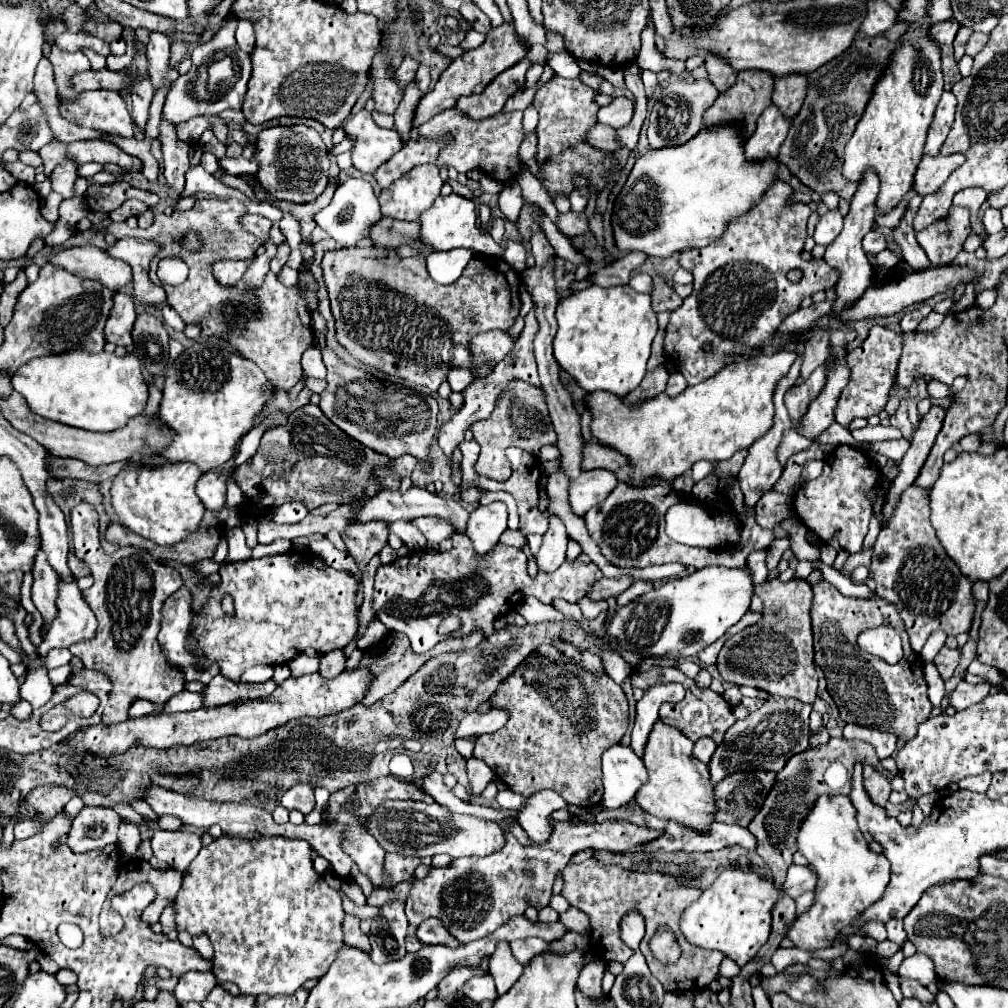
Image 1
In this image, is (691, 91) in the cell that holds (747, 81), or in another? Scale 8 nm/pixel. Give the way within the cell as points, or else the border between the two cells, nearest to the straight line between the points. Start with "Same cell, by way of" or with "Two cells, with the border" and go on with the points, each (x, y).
Two cells, with the border (703, 127), (704, 112), (706, 112), (706, 110), (710, 108), (712, 104), (714, 104), (714, 102), (718, 99), (718, 96), (721, 93)

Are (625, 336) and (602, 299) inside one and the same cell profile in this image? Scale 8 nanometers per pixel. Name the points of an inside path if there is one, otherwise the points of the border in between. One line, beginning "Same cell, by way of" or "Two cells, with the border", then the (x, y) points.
Same cell, by way of (612, 318)

